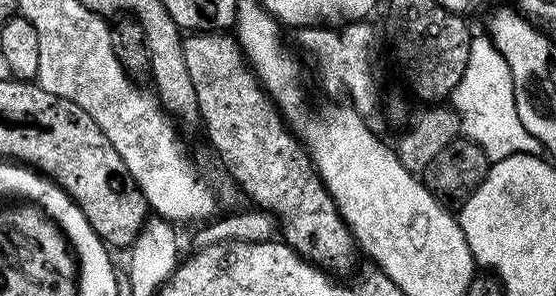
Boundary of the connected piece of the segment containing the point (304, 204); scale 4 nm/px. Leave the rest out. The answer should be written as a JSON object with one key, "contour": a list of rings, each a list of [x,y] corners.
{"contour":[[[229,31],[190,32],[182,40],[181,46],[183,60],[187,63],[187,72],[191,75],[191,84],[195,87],[200,124],[205,124],[205,133],[209,136],[218,159],[233,176],[234,183],[253,200],[250,202],[256,208],[263,209],[276,218],[279,222],[280,236],[296,253],[300,253],[302,257],[326,271],[347,268],[353,261],[353,253],[355,254],[353,234],[345,226],[345,221],[337,210],[337,204],[325,189],[321,178],[317,176],[305,147],[287,128],[276,104],[258,81],[257,74],[247,64],[236,36]]]}

